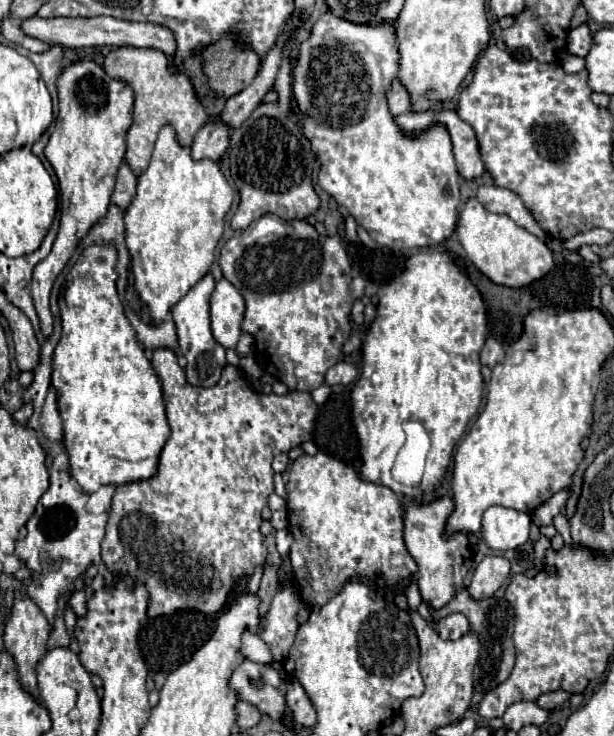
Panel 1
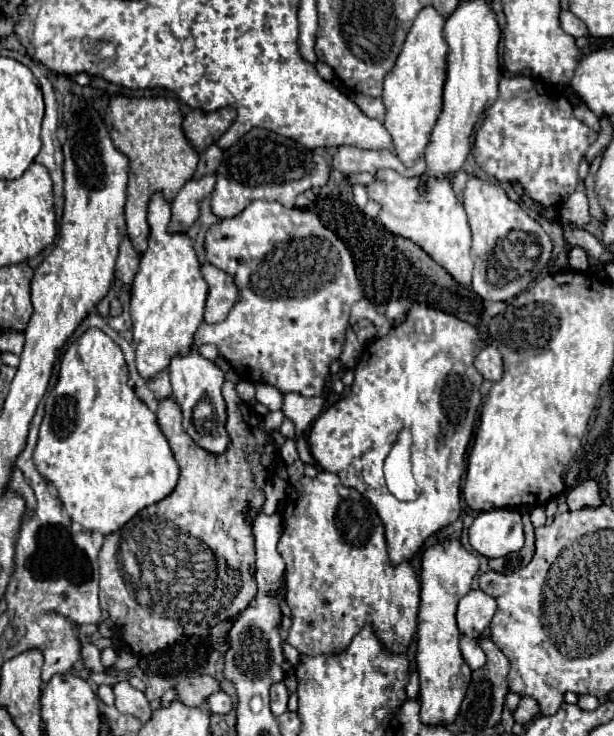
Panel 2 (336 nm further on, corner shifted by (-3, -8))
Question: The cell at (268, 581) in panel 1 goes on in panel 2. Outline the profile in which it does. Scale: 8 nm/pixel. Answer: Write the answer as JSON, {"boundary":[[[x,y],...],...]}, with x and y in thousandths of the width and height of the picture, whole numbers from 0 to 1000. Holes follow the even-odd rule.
{"boundary":[[[446,927],[440,935],[440,962],[446,973],[456,973],[466,967],[466,957],[469,957],[469,935],[463,927]]]}

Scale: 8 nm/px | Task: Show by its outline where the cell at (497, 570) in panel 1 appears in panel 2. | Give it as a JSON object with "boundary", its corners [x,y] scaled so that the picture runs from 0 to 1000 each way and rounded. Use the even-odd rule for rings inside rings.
{"boundary":[[[765,802],[746,818],[746,853],[759,864],[779,867],[808,832],[808,815],[785,802]]]}

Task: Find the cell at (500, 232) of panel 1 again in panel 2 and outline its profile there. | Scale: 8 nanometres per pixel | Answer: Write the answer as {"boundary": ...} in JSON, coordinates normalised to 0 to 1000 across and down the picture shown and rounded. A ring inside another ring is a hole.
{"boundary":[[[775,239],[765,242],[756,255],[756,283],[762,291],[762,304],[769,310],[769,353],[772,353],[769,394],[788,408],[840,405],[889,367],[889,359],[899,348],[899,329],[893,318],[883,313],[883,307],[870,296],[863,296],[840,274],[834,274],[814,253],[782,245]]]}

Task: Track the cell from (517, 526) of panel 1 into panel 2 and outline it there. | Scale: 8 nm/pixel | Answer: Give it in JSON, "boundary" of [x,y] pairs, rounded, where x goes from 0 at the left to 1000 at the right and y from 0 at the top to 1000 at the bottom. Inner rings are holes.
{"boundary":[[[844,693],[782,696],[769,709],[762,728],[769,745],[792,758],[827,755],[853,742],[853,723]]]}

